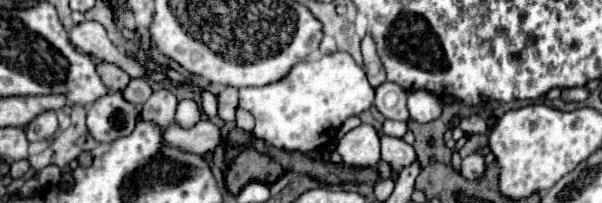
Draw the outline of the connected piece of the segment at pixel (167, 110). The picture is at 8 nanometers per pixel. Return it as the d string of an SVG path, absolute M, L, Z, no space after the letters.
M155 90L151 94L151 98L143 104L141 118L143 120L151 120L151 122L159 124L161 128L167 128L169 124L173 124L175 108L177 108L177 98L175 98L173 92Z

